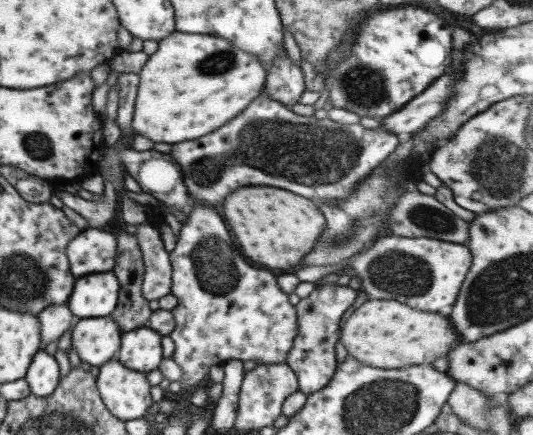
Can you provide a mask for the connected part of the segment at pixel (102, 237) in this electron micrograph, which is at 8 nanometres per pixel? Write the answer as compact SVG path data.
M85 228L65 248L68 270L78 277L110 271L115 266L116 239L102 228Z

